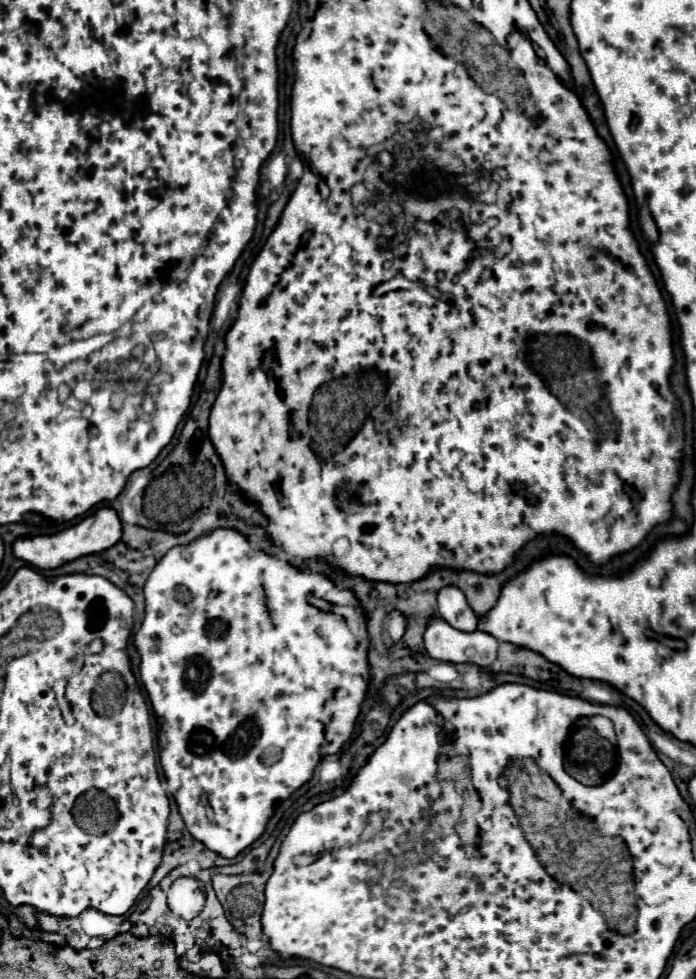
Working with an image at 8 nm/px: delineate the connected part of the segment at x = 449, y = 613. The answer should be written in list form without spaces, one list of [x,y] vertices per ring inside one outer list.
[[[443,587],[439,591],[439,615],[455,629],[459,631],[475,631],[475,613],[471,611],[463,591],[459,591],[457,587]]]

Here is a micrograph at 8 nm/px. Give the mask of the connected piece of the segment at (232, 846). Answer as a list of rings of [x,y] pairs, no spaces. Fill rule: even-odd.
[[[215,529],[211,535],[203,535],[189,545],[173,547],[155,565],[145,583],[145,619],[135,635],[135,647],[141,655],[141,681],[159,722],[159,764],[167,779],[168,793],[177,801],[187,831],[207,849],[227,859],[237,857],[243,849],[261,837],[269,817],[273,815],[273,809],[311,779],[313,769],[321,757],[337,753],[343,747],[343,743],[353,733],[353,725],[369,685],[367,623],[363,623],[363,611],[359,611],[359,603],[351,599],[351,591],[337,589],[321,573],[303,573],[275,557],[269,557],[259,549],[253,549],[247,537],[233,529]]]

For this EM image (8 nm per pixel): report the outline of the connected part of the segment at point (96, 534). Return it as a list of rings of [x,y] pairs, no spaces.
[[[101,507],[89,517],[85,517],[81,523],[55,533],[55,535],[37,535],[37,537],[19,537],[13,543],[13,555],[17,559],[23,559],[25,563],[37,567],[37,569],[57,569],[69,561],[75,561],[83,555],[99,553],[109,547],[113,547],[121,539],[121,521],[119,515],[111,507]]]

